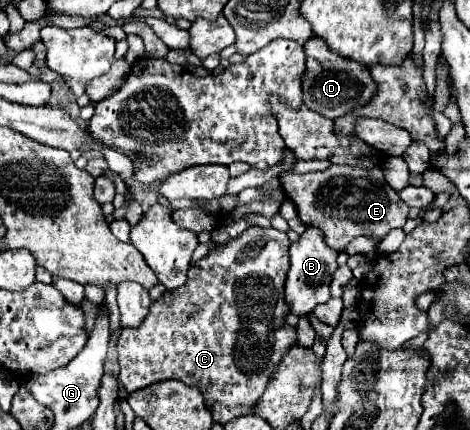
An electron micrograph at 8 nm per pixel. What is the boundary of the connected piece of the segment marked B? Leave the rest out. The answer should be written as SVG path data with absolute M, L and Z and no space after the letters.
M307 228L297 242L291 244L291 268L285 282L285 298L291 304L291 312L297 316L313 312L317 304L323 304L331 298L329 294L329 282L333 278L333 272L339 268L337 264L337 250L331 250L325 244L325 236L317 228Z

